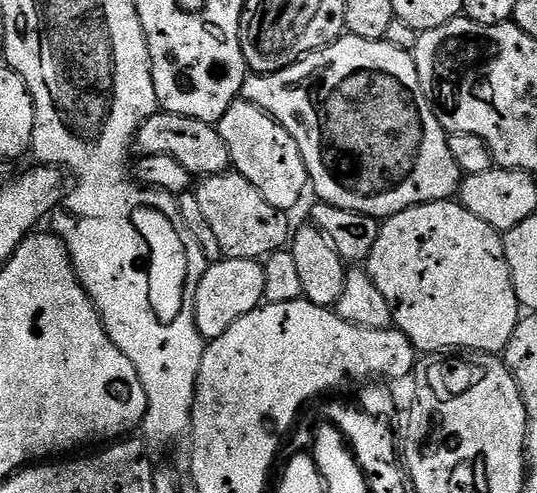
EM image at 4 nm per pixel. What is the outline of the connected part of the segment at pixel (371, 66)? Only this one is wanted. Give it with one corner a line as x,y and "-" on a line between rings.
343,35
337,41
333,41
331,45
327,45
326,48
309,53
307,57
300,58
295,65
290,65
286,69
275,73
250,73
242,84
240,97
241,100
252,102
256,107
263,109
265,113
269,113
271,117
276,118
286,128
288,135
292,135
292,139
296,139
296,143
300,147
300,155
304,159
304,167
309,184
312,186
312,193
318,196
319,202
344,211
356,211
369,217
385,219
400,211
410,209
414,205
451,200
459,192
464,174
459,169
456,159
452,159
450,139
445,127
440,123
440,119
436,119
434,109
424,95
424,87
420,87
420,75
416,71
413,52
390,45
387,41
373,41
372,39

